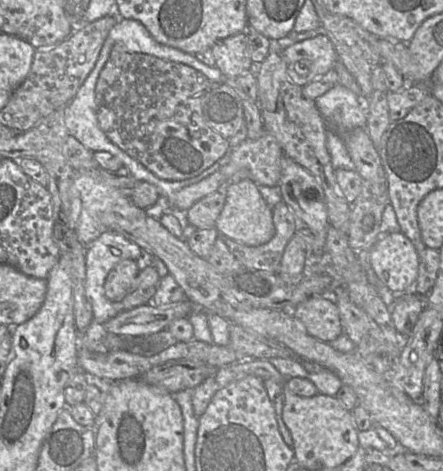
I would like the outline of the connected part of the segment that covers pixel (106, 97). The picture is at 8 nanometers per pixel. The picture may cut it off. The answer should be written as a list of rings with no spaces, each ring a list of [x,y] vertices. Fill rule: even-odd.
[[[115,44],[95,87],[99,126],[112,143],[158,178],[179,181],[195,177],[231,150],[228,139],[211,129],[202,116],[203,100],[211,91],[211,83],[190,66],[147,54],[130,53],[122,44]]]

